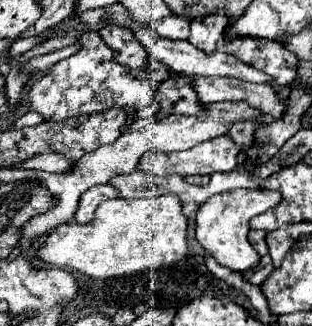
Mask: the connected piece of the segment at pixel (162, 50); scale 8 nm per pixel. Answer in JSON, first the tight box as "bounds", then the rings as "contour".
{"bounds":[135,29,269,83],"contour":[[[141,29],[135,33],[135,37],[139,39],[139,43],[143,43],[143,47],[157,55],[165,65],[169,65],[169,69],[173,73],[187,73],[187,75],[229,75],[229,77],[237,77],[243,81],[251,81],[251,83],[269,83],[267,75],[263,75],[261,71],[257,71],[255,67],[247,67],[245,63],[241,63],[235,55],[231,53],[223,53],[223,51],[213,51],[213,53],[203,53],[201,49],[193,47],[189,41],[171,41],[171,39],[163,39],[157,37],[155,31],[151,29]]]}

